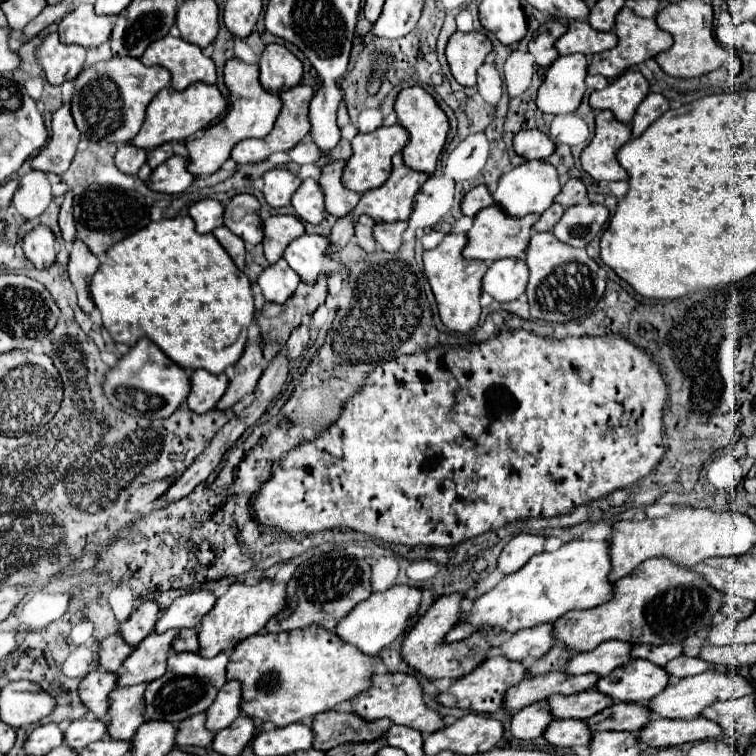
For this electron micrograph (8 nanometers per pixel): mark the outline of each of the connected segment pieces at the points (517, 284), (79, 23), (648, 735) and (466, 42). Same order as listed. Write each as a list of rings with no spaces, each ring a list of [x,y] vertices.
[[[501,259],[487,269],[483,277],[483,291],[489,293],[499,303],[515,301],[525,293],[527,279],[529,279],[529,269],[525,261]]]
[[[83,3],[63,17],[59,23],[59,37],[67,45],[81,45],[85,49],[99,47],[111,37],[111,17],[99,17],[93,5]]]
[[[661,717],[651,719],[639,733],[639,741],[647,747],[675,747],[689,741],[705,741],[705,739],[721,739],[723,729],[705,717],[683,719],[683,721],[667,721]]]
[[[455,31],[445,49],[455,81],[463,87],[473,87],[477,69],[483,65],[491,49],[493,45],[487,39],[487,35]]]

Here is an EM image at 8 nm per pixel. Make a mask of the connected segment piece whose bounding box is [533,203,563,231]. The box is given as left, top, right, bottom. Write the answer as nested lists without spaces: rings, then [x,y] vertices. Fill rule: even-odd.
[[[553,203],[553,205],[541,215],[541,219],[533,225],[533,229],[535,229],[535,231],[553,231],[555,223],[557,223],[561,217],[563,217],[563,207],[561,207],[559,203]]]

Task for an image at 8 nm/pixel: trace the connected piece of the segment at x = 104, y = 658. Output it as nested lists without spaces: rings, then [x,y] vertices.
[[[109,635],[107,639],[101,641],[99,645],[99,665],[105,669],[105,671],[111,671],[111,673],[117,673],[123,659],[129,657],[129,653],[133,651],[131,645],[127,645],[123,641],[123,637],[119,635]]]

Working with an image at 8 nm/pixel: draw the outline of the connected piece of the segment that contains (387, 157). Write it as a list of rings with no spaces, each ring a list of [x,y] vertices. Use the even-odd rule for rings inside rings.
[[[391,125],[391,127],[377,127],[371,133],[357,133],[355,139],[351,141],[351,149],[353,155],[349,157],[345,169],[343,169],[343,185],[355,193],[365,193],[373,187],[381,187],[391,173],[391,157],[401,151],[409,141],[409,133],[399,125]]]

